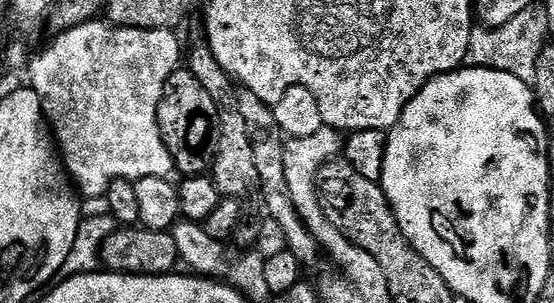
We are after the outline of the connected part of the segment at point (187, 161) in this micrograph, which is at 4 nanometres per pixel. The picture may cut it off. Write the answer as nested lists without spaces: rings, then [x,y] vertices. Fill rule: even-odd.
[[[189,68],[175,69],[168,83],[164,83],[164,91],[158,104],[158,126],[174,160],[174,168],[183,178],[200,177],[213,170],[220,135],[218,108],[212,95],[204,91],[200,79],[196,79]]]

